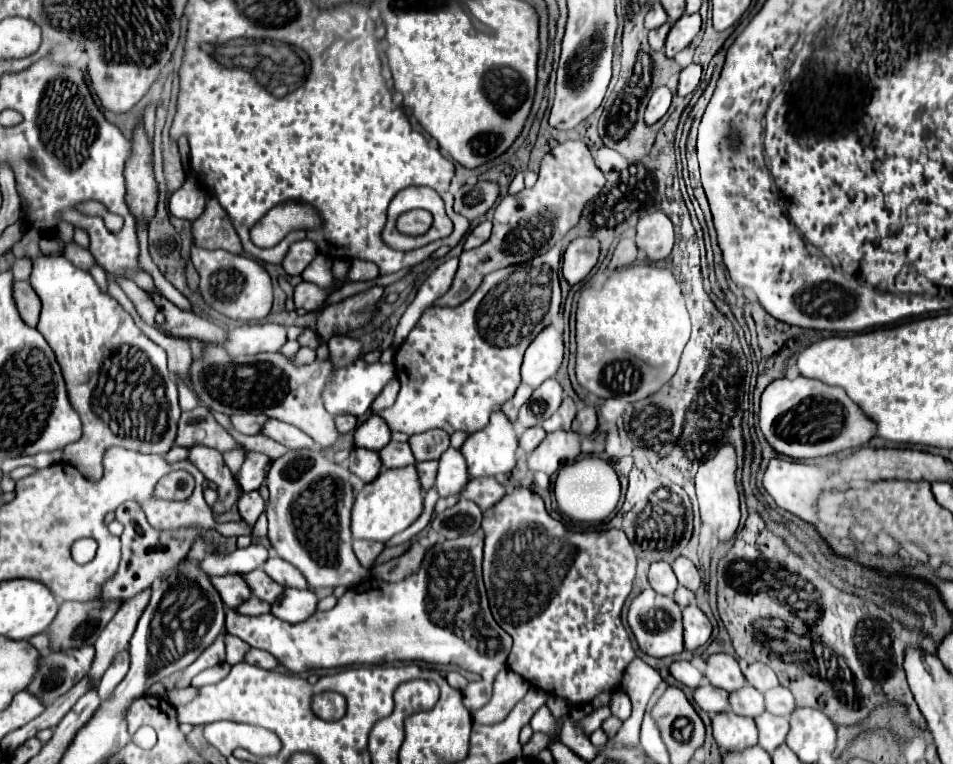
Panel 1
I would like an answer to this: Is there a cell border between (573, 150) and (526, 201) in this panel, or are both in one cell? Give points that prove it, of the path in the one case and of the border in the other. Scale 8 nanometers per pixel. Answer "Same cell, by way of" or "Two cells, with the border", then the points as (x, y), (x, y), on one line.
Same cell, by way of (554, 181)

